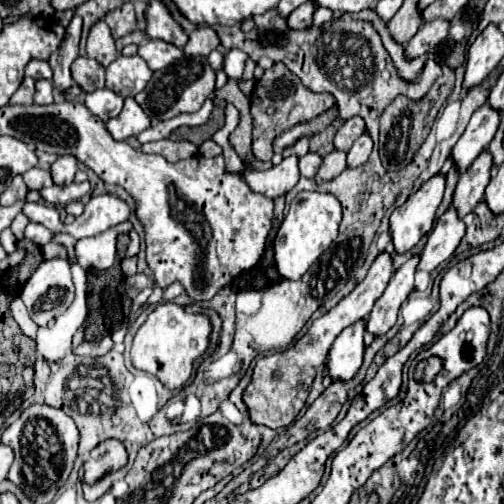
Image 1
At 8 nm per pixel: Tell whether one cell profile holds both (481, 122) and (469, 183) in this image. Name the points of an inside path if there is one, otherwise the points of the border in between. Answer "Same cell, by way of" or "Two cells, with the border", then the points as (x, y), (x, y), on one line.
Two cells, with the border (460, 173), (468, 169), (474, 162), (474, 159), (484, 149), (488, 148)

